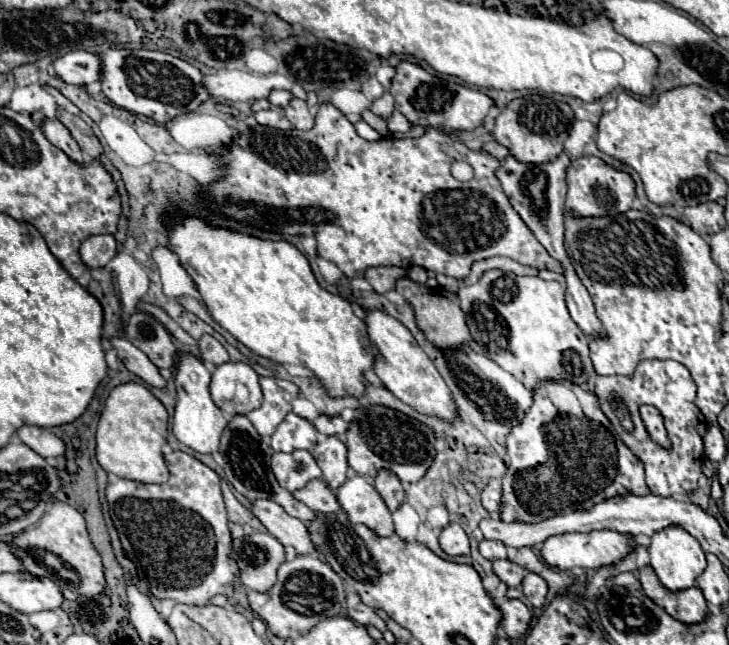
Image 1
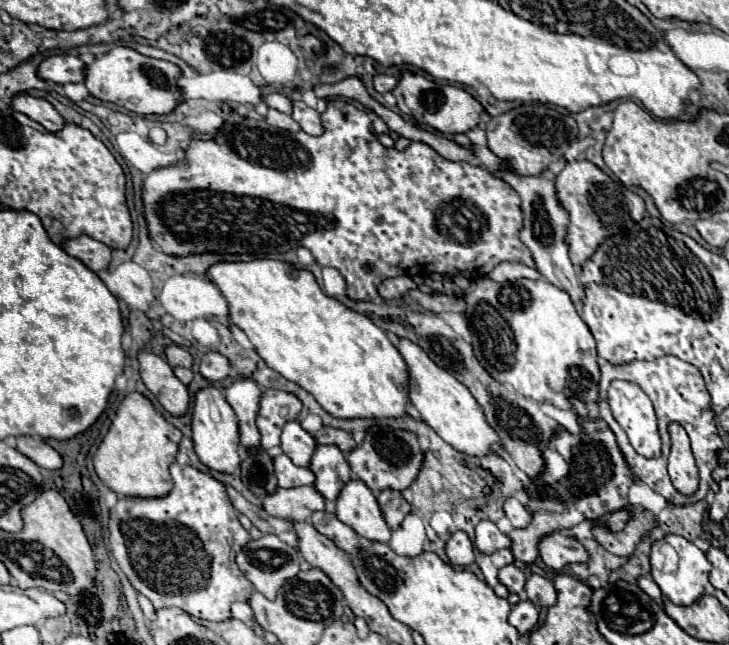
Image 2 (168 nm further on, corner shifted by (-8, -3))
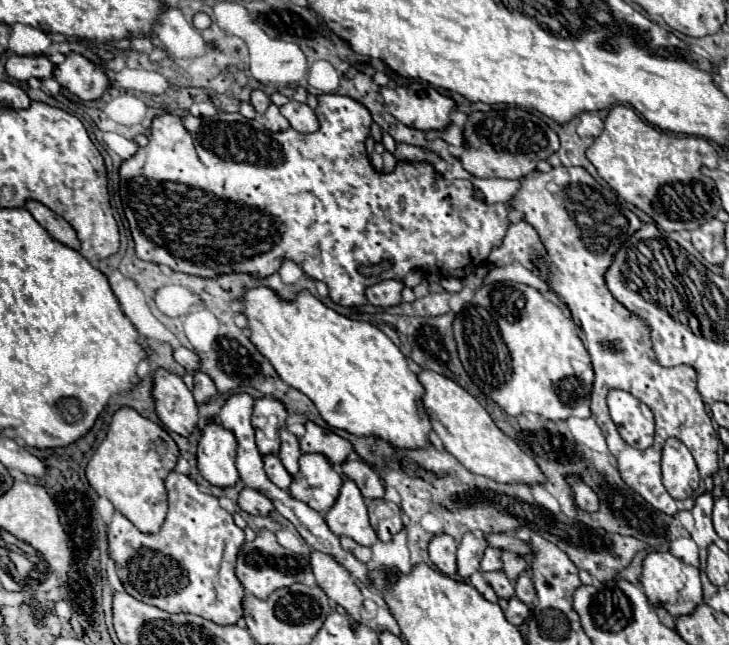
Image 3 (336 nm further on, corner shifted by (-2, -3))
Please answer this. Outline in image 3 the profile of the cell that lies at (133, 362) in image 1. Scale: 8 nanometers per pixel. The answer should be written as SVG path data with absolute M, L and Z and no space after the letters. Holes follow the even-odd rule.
M158 368L154 372L152 398L156 402L158 418L170 432L188 436L194 430L198 422L196 400L180 376Z

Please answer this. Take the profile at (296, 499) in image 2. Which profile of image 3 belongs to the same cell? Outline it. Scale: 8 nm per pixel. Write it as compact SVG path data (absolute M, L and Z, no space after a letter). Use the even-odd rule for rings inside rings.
M244 488L240 492L238 506L252 516L270 516L270 512L274 510L274 504L270 504L270 500L262 496L262 492L254 492L254 488Z

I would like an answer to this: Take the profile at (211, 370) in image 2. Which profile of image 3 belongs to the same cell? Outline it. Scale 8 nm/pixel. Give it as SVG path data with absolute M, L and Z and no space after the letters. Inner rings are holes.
M196 372L194 374L194 398L198 404L210 400L214 394L216 394L216 388L214 388L214 380L210 380L210 376L206 376L204 372Z

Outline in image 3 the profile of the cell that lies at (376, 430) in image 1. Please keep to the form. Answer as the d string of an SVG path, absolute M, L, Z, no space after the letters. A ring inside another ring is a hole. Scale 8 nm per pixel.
M356 458L356 462L344 462L342 472L356 482L364 498L382 498L384 496L384 484L378 476L378 472L368 464Z

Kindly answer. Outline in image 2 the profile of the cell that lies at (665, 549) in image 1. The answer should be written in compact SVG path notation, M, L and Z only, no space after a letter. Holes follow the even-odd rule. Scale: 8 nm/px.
M666 536L664 540L658 540L652 544L652 554L650 554L650 566L652 566L652 578L660 586L662 594L674 602L676 606L690 606L694 604L700 596L704 596L706 586L708 586L708 574L712 564L708 562L706 554L698 550L692 542L688 542L682 536Z

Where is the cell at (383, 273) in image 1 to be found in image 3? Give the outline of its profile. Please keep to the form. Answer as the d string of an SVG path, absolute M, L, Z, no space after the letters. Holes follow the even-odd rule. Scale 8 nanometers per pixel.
M382 280L370 288L366 288L368 302L374 306L396 306L402 302L402 288L404 284L400 280Z

